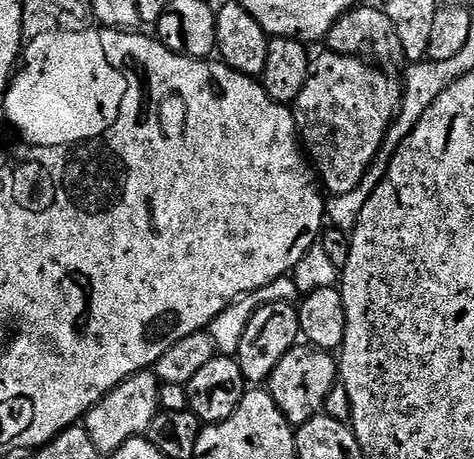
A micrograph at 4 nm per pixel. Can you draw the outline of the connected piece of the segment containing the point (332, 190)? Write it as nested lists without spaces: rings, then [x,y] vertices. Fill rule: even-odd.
[[[324,52],[321,58],[315,59],[314,73],[309,75],[308,83],[294,103],[303,149],[329,195],[358,188],[401,107],[401,83],[387,78],[379,65],[371,66],[362,59]]]

